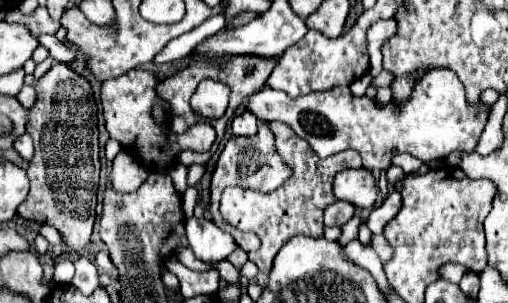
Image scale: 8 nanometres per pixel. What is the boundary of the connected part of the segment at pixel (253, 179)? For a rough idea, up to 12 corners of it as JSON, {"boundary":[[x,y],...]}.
{"boundary":[[265,124],[231,136],[211,176],[215,226],[247,250],[247,234],[219,216],[225,186],[271,192],[291,176]]}

